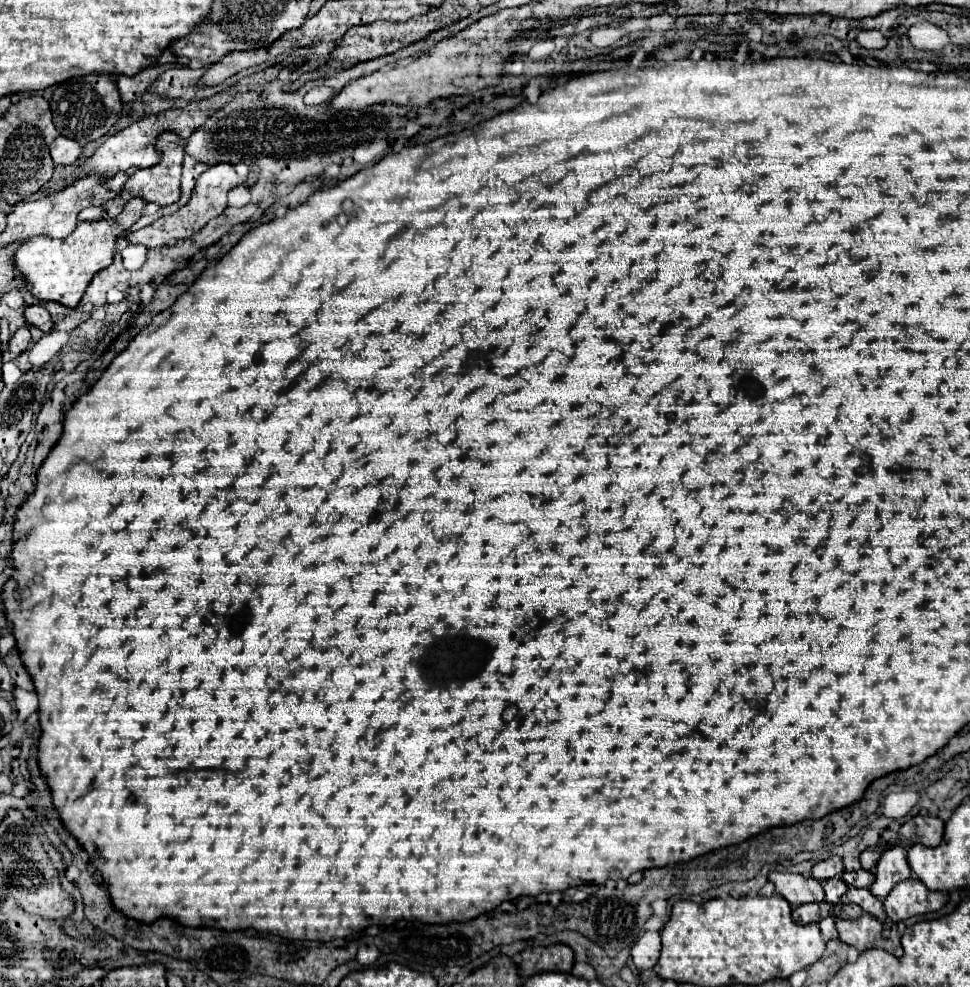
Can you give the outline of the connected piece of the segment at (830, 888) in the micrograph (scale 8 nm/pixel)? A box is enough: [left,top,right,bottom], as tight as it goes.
[822,878,848,904]

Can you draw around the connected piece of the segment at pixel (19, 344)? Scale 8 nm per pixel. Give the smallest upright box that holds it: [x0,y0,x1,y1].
[8,326,30,358]

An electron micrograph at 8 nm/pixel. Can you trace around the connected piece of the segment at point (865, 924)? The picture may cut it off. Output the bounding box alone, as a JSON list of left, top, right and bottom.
[834,914,894,952]

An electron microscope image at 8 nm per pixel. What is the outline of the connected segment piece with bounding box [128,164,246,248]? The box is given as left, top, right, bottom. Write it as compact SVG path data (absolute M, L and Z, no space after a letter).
M218 164L218 166L212 166L208 168L196 182L196 188L192 192L192 198L186 206L182 206L178 212L166 216L166 218L158 218L154 224L142 228L142 230L136 230L136 232L130 232L128 234L128 240L132 244L144 244L146 248L160 248L164 244L168 244L168 240L176 238L190 238L192 234L196 234L200 228L204 228L208 224L208 220L220 216L224 212L224 208L228 206L226 204L226 194L228 190L232 190L234 186L240 186L244 184L246 178L238 176L234 166L232 164Z

